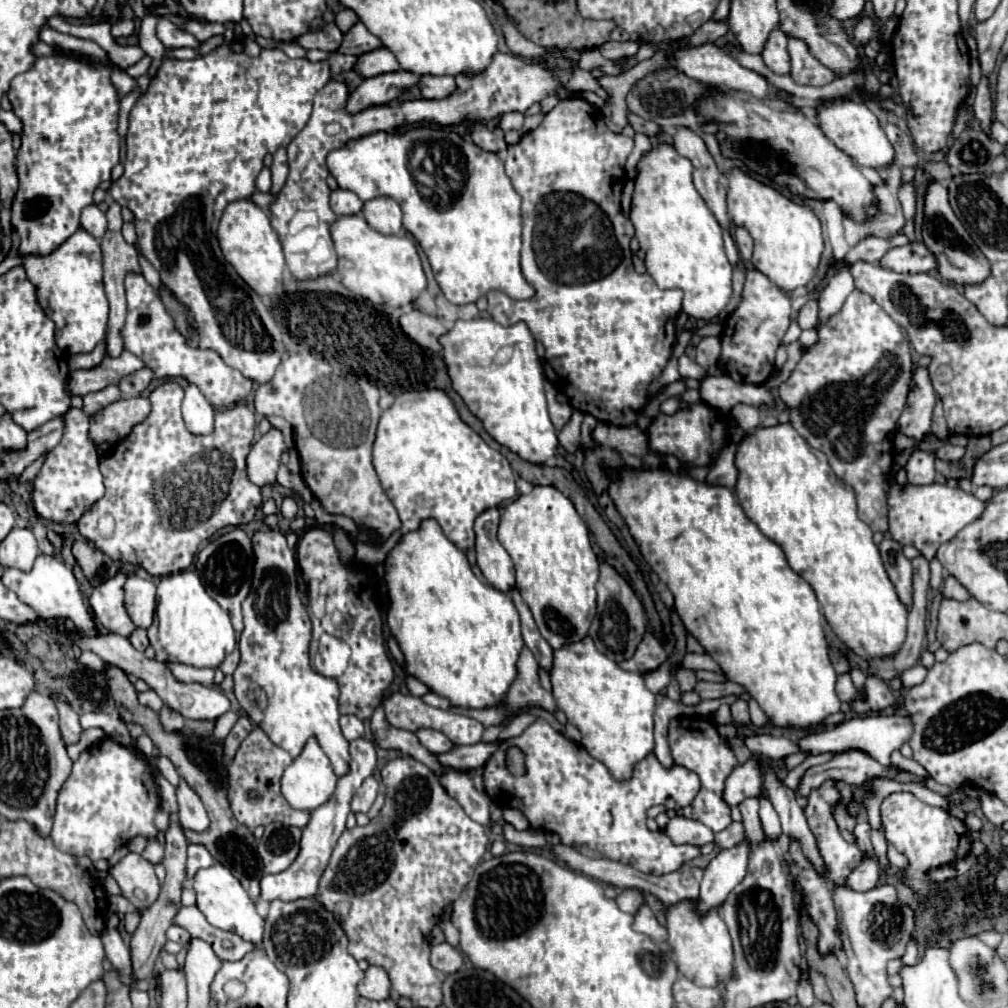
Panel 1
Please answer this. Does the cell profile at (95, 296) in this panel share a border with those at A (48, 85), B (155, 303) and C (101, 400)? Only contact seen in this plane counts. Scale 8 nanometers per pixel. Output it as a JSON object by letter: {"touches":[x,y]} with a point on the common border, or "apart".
{"A":{"touches":[54,249]},"B":"apart","C":"apart"}

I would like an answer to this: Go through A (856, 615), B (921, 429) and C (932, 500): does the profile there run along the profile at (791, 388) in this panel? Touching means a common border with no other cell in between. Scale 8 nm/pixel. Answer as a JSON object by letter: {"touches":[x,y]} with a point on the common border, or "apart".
{"A":{"touches":[834,474]},"B":{"touches":[906,398]},"C":{"touches":[887,507]}}

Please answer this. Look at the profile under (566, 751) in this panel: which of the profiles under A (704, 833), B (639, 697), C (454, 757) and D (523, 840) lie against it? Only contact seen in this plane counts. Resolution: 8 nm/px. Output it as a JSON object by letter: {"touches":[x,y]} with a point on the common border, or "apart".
{"A":{"touches":[679,844]},"B":{"touches":[607,768]},"C":{"touches":[491,754]},"D":{"touches":[537,831]}}

